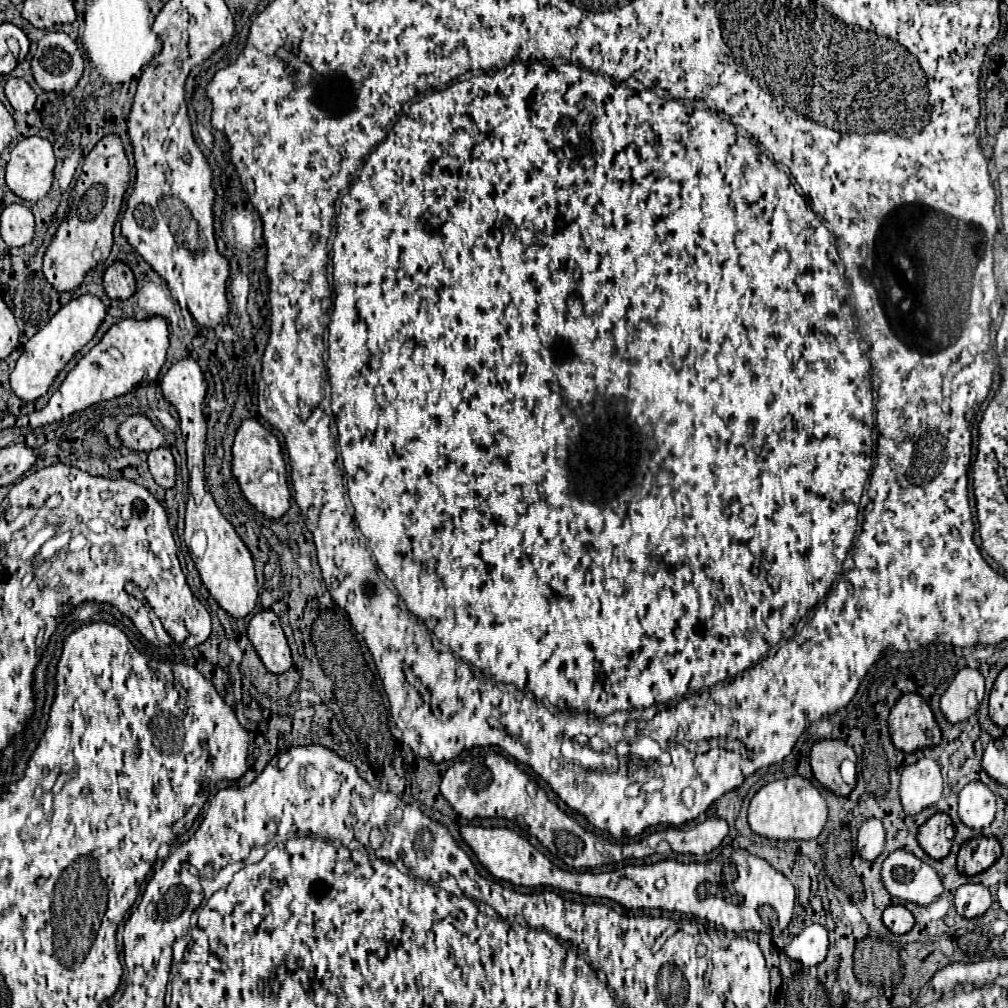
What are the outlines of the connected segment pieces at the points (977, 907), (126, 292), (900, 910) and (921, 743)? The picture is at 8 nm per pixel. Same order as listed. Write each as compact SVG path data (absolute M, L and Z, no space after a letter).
M966 883L958 887L954 907L962 917L980 917L992 905L990 891L980 883Z
M116 261L104 273L104 289L110 299L128 299L134 295L134 275L128 265Z
M888 905L886 911L884 911L882 921L896 935L908 933L914 927L914 917L904 905Z
M916 693L898 699L898 703L890 711L888 727L894 747L906 753L936 747L942 741L940 727L928 703Z

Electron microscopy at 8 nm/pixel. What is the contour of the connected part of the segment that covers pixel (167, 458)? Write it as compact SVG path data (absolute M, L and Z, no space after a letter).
M158 447L158 449L150 451L148 453L148 467L150 467L150 473L152 473L154 481L160 487L164 487L164 489L174 487L176 465L174 465L174 457L172 457L168 447Z

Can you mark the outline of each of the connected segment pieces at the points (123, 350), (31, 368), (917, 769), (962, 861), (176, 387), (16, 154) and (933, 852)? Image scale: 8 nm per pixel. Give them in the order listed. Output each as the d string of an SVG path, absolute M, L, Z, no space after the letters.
M150 317L144 321L122 319L112 325L96 347L92 347L76 367L66 375L58 391L50 397L48 405L30 415L18 417L16 425L20 427L44 427L54 421L62 421L72 413L84 411L90 405L100 401L110 401L130 393L142 381L154 381L166 361L168 351L168 325L162 317Z
M82 295L78 299L72 299L66 307L62 307L26 345L22 355L16 361L14 371L10 373L10 387L16 397L22 401L36 401L42 397L60 369L66 367L66 363L78 353L98 331L100 323L106 317L104 303L94 295Z
M920 759L908 765L900 777L900 801L906 815L916 815L934 805L942 795L940 767L932 759Z
M974 837L958 851L958 871L964 875L978 875L992 867L1000 855L1002 847L996 837Z
M182 359L178 363L174 363L168 373L162 379L162 395L164 399L178 411L180 417L180 429L182 429L182 437L186 447L187 468L189 473L192 468L198 466L204 468L204 450L206 446L207 425L204 419L204 413L200 409L200 403L206 395L206 383L204 383L204 375L200 371L200 365L194 359Z
M22 139L12 151L6 165L6 185L24 201L40 201L52 185L56 159L48 139Z
M936 813L918 831L918 843L932 859L940 861L940 859L944 859L950 853L950 845L952 843L944 835L948 825L952 825L950 817L946 813Z

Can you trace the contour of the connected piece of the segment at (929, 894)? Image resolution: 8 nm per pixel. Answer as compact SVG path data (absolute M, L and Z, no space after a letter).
M894 851L882 863L882 881L892 895L922 907L936 901L944 891L938 873L908 851Z

